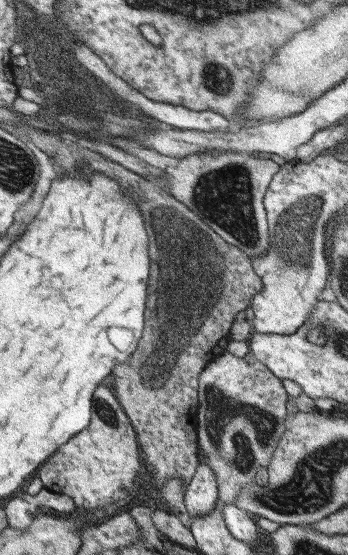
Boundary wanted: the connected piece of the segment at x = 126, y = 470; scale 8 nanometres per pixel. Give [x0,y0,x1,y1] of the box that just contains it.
[38,384,139,511]

